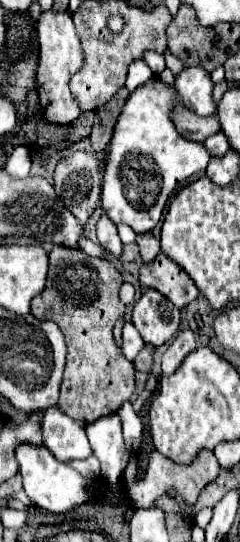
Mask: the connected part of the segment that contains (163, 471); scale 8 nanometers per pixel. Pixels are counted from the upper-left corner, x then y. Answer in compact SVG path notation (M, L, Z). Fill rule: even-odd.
M154 450L150 454L144 480L130 484L130 496L138 508L148 508L148 506L154 506L154 502L162 496L162 492L174 490L176 494L180 494L186 500L186 504L192 506L198 500L198 494L202 492L202 488L218 476L218 470L220 470L220 464L218 464L214 452L202 452L200 456L196 456L196 460L192 460L192 464L176 464L176 462L168 460L164 454Z

